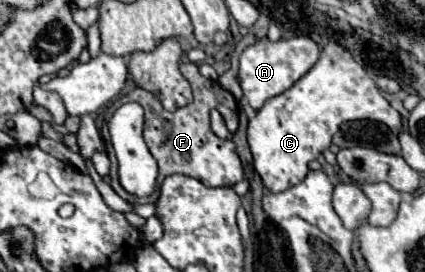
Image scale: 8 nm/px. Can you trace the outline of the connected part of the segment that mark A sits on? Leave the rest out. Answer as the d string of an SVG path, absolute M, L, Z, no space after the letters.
M291 37L287 41L269 41L259 39L255 45L247 47L239 57L239 85L243 89L245 101L251 105L253 111L259 111L263 103L275 95L281 95L295 81L299 81L319 59L319 47L311 37Z

